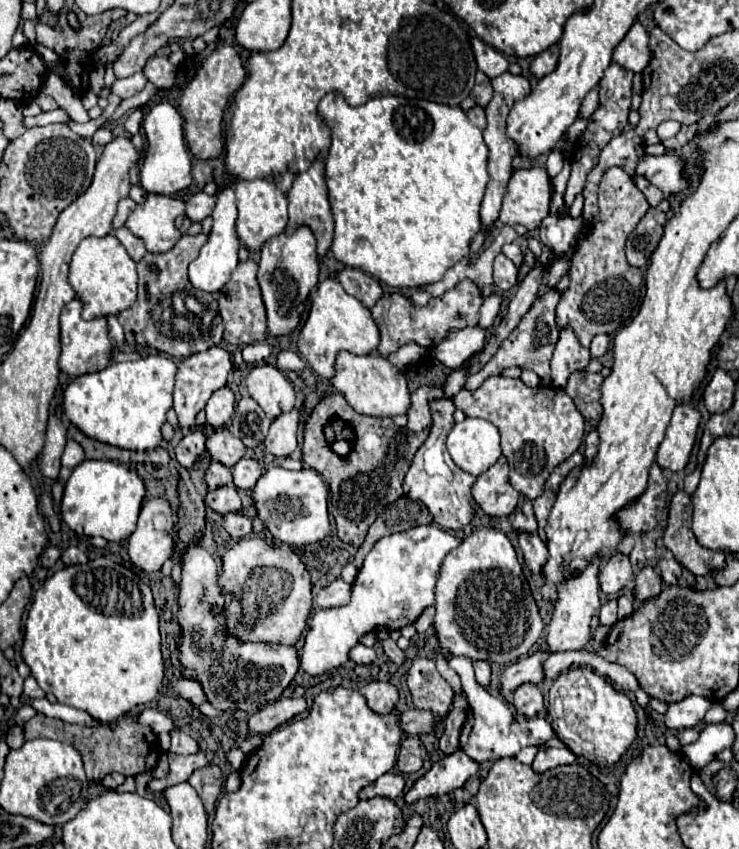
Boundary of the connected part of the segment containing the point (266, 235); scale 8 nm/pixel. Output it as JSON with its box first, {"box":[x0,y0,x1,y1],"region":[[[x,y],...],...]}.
{"box":[233,179,287,251],"region":[[[255,179],[255,181],[237,181],[233,185],[235,195],[237,195],[237,235],[239,241],[249,249],[249,251],[259,251],[265,241],[271,237],[279,235],[285,231],[287,225],[287,193],[283,193],[273,181],[269,179]]]}

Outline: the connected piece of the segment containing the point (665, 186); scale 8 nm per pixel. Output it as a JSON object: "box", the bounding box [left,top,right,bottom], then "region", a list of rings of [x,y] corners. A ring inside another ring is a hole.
{"box":[635,151,689,197],"region":[[[673,151],[659,157],[645,155],[637,165],[635,175],[645,177],[649,183],[659,187],[665,193],[665,197],[685,191],[689,187],[689,181],[683,175],[683,159]]]}

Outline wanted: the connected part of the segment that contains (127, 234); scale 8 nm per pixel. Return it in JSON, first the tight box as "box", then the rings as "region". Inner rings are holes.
{"box":[113,227,147,261],"region":[[[121,227],[121,229],[117,229],[115,233],[113,233],[123,245],[125,245],[125,249],[127,249],[127,253],[135,259],[135,261],[139,261],[145,253],[147,253],[147,249],[145,249],[145,243],[143,243],[143,239],[139,239],[139,237],[135,237],[127,227]]]}

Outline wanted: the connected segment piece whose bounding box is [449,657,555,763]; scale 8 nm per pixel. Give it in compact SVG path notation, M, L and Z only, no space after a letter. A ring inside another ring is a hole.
M451 657L449 665L459 673L461 681L463 681L467 701L469 701L467 719L465 719L465 725L461 729L461 749L469 757L473 757L475 761L483 763L483 761L497 761L499 757L513 757L523 747L545 743L555 735L555 731L553 731L553 727L551 727L551 723L547 719L535 717L535 719L527 719L527 721L515 721L511 709L507 707L507 703L503 703L501 699L491 697L489 691L485 691L475 681L471 659L467 659L467 657Z

